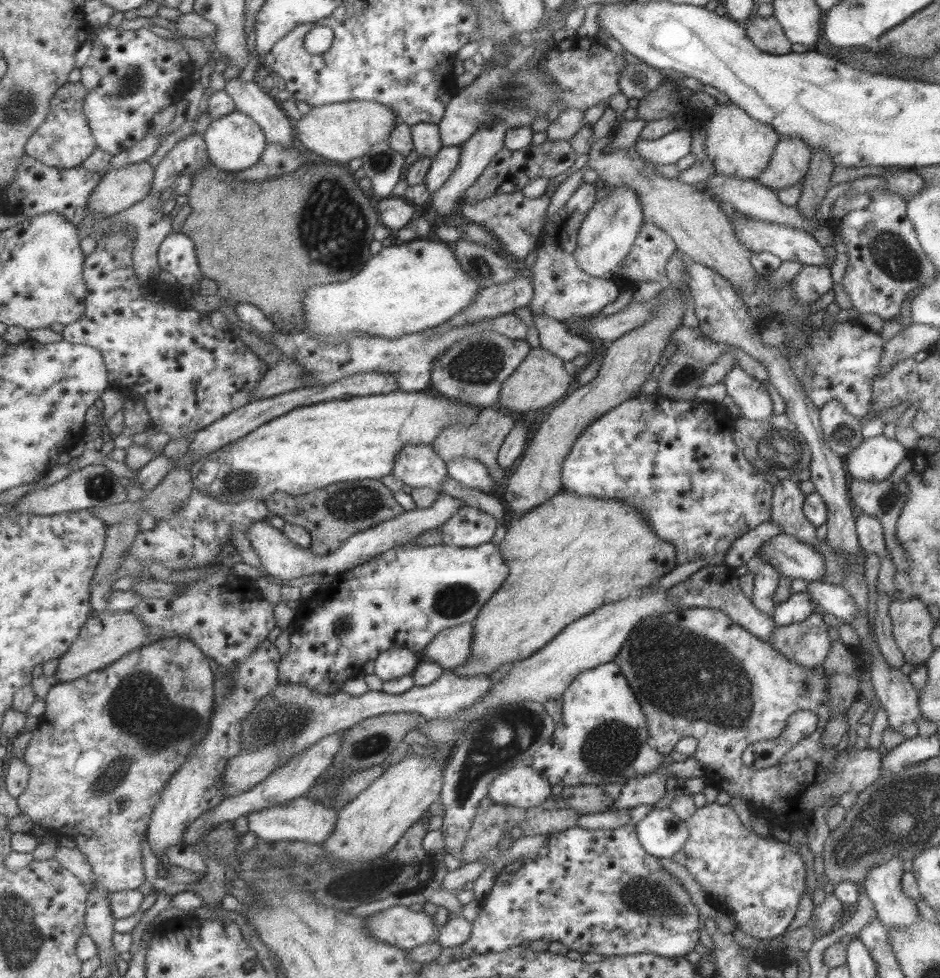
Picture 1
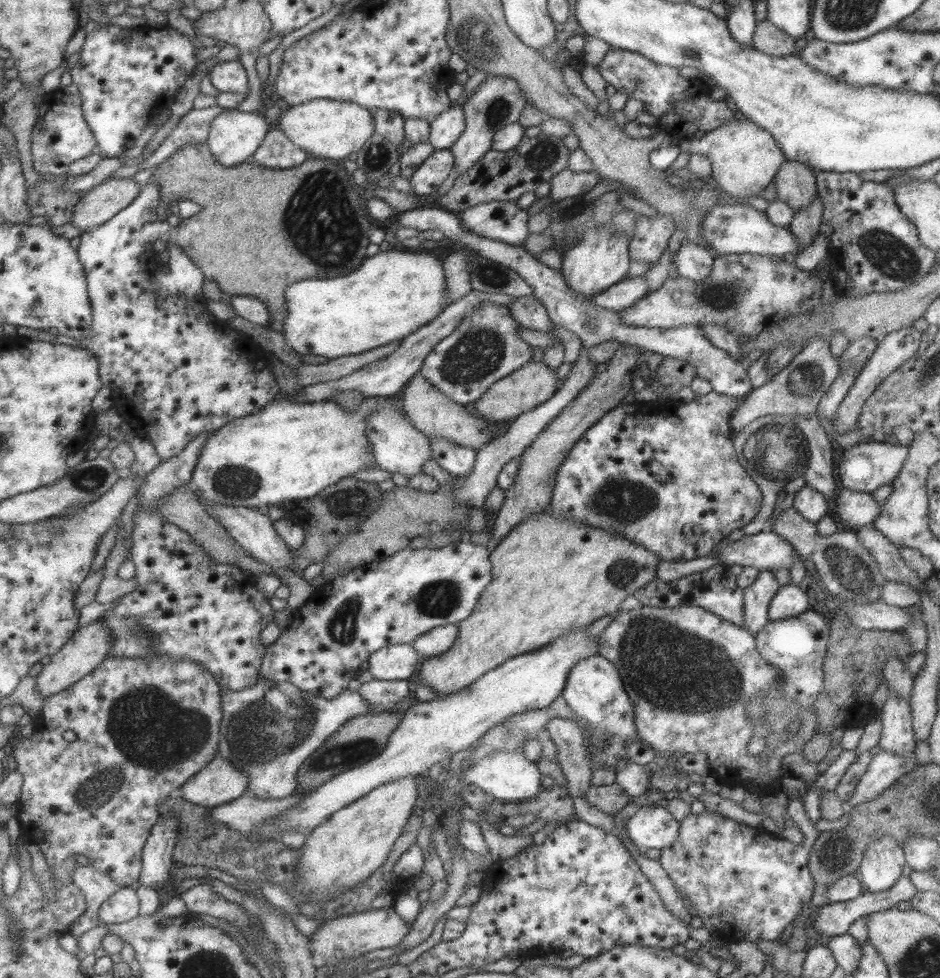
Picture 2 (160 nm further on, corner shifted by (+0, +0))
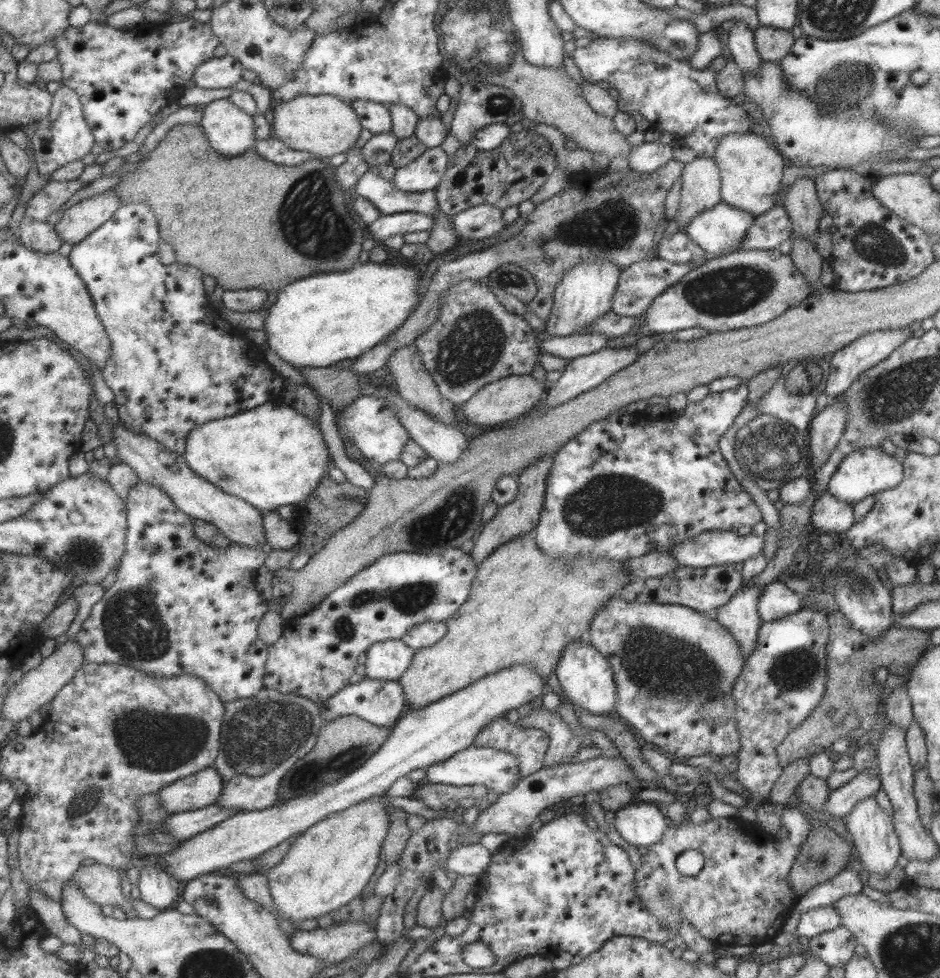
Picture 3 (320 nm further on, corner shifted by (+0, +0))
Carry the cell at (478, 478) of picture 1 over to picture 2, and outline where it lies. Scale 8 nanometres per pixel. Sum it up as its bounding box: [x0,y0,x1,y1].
[429,438,476,478]

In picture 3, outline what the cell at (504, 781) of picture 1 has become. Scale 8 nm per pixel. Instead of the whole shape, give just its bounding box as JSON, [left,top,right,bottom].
[423,746,520,794]

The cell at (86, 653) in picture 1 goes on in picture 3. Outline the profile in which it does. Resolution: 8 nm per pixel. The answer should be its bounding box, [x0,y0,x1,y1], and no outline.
[2,641,85,724]

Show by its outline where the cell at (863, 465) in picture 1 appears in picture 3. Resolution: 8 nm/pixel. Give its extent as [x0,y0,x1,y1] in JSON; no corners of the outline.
[826,448,902,502]

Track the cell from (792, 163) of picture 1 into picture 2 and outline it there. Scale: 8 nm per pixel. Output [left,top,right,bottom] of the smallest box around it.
[771,158,816,213]

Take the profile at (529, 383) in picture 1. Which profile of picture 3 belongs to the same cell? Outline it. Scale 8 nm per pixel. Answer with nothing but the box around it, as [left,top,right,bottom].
[458,375,547,429]

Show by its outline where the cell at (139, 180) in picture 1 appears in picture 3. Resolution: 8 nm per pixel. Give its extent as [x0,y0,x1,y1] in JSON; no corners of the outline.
[52,192,121,245]

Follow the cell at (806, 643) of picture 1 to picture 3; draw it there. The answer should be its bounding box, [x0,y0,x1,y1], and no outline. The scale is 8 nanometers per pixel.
[732,608,829,822]

